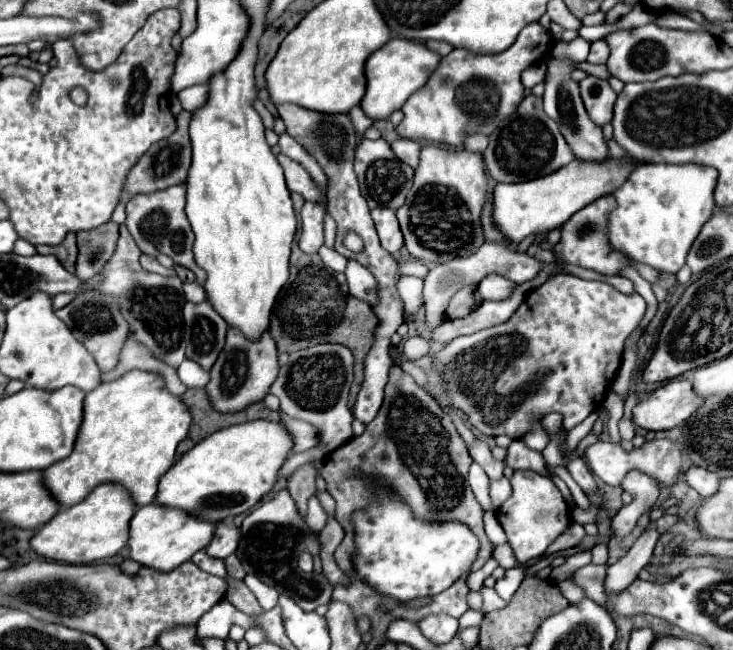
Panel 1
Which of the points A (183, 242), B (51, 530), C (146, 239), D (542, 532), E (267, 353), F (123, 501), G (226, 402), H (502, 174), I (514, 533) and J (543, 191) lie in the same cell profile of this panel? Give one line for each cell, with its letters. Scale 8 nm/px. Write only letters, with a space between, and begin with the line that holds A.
A C
B F
D I
E G
H
J

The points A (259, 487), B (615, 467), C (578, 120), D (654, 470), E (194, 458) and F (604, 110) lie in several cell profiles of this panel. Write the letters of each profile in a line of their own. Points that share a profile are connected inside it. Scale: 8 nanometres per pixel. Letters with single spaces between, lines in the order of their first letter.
A E
B D
C
F

